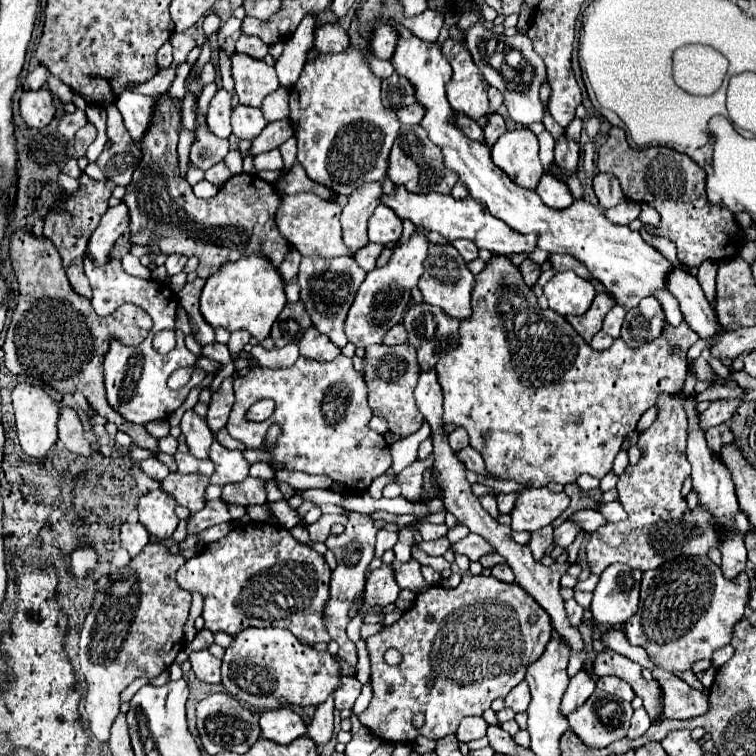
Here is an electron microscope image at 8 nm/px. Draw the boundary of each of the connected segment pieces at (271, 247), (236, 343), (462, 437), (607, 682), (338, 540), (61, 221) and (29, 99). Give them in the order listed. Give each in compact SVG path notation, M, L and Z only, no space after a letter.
M161 95L155 103L149 129L139 143L143 159L133 173L133 181L127 185L127 193L121 199L131 213L131 233L149 229L151 233L155 233L155 239L145 245L147 249L157 247L165 255L181 253L187 257L197 257L197 275L201 279L207 279L225 261L237 261L261 249L269 257L269 261L279 267L285 259L289 243L285 241L285 237L281 237L275 223L279 195L273 185L259 179L257 175L241 173L231 177L215 197L195 197L191 185L179 173L179 131L181 103L171 101L167 95Z
M237 331L237 333L231 333L231 339L229 339L229 351L231 351L231 355L233 355L233 359L237 359L237 353L249 343L249 333L245 333L245 331Z
M455 427L451 433L449 433L449 445L451 449L463 449L469 445L469 437L467 437L467 431L463 431L461 427Z
M601 677L601 679L597 679L597 687L607 691L607 693L613 693L613 695L617 695L623 701L629 701L629 703L635 699L631 685L627 681L621 681L619 677Z
M351 513L349 521L345 523L345 533L343 535L329 535L327 539L327 547L335 553L337 557L337 567L331 573L331 593L329 593L329 601L325 605L325 625L327 631L331 635L333 641L339 643L339 659L345 659L349 665L357 665L357 649L355 643L347 637L347 625L351 621L349 611L355 607L357 611L363 607L363 599L365 599L365 581L367 581L367 567L375 557L375 535L377 535L377 527L373 525L369 515L361 515L361 513Z
M81 173L79 185L81 185L79 191L75 191L71 195L65 195L63 201L57 203L47 213L43 233L59 249L59 253L63 257L63 267L67 271L67 277L69 277L69 283L73 285L73 289L77 293L81 293L83 297L91 299L91 287L89 287L89 281L87 281L85 271L83 271L83 255L85 255L85 247L87 247L87 241L89 241L93 229L97 227L101 215L107 211L107 201L109 201L111 191L115 189L115 185L113 185L113 181L95 181L85 173Z
M47 89L25 91L19 101L19 111L29 127L45 127L55 115L53 99Z

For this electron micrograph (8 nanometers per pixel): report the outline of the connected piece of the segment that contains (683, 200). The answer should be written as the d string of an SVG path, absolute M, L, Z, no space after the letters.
M611 127L607 141L597 153L597 169L601 173L615 175L629 201L647 203L661 215L657 235L667 237L677 245L677 259L683 265L699 267L705 259L729 259L739 253L741 245L745 245L733 213L725 207L709 203L705 195L705 171L683 153L659 145L633 149L629 147L623 129Z

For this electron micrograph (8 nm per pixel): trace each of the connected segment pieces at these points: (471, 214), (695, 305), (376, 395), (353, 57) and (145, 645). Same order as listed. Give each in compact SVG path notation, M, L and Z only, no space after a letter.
M395 187L391 195L381 195L379 203L391 207L401 219L409 219L415 227L425 227L429 231L435 231L443 235L449 243L457 239L469 239L473 241L479 249L489 249L491 253L497 255L511 255L511 253L531 253L535 249L537 235L521 235L513 231L509 225L505 225L501 219L493 217L485 205L473 201L471 197L457 201L451 195L441 195L441 193L427 193L427 195L413 195L405 187Z
M673 267L673 273L669 275L669 285L665 285L665 289L669 289L675 295L675 299L681 305L683 319L691 325L695 333L699 333L701 339L713 337L719 331L715 313L709 301L705 299L697 277L693 277L685 269Z
M405 343L405 345L369 345L365 357L363 357L363 367L365 367L365 383L369 387L369 407L373 415L379 415L387 421L389 431L399 435L401 439L417 433L421 429L423 417L421 411L415 405L413 399L413 389L417 385L419 377L419 365L417 365L417 351Z
M349 45L347 51L337 55L317 55L315 65L309 61L295 83L299 101L291 101L291 123L297 137L297 161L305 167L307 175L333 189L339 195L349 195L363 183L381 181L387 171L389 149L399 133L399 121L393 111L381 103L381 79L373 75L359 49Z
M147 543L145 549L137 557L133 557L127 567L111 573L107 589L97 593L93 609L89 611L83 623L81 641L79 641L79 661L87 681L85 707L89 713L89 729L101 743L107 743L109 729L119 713L119 705L121 705L119 693L137 677L145 677L145 675L149 679L159 677L165 669L169 669L175 655L185 645L183 625L189 617L191 593L183 591L175 581L175 573L183 563L185 563L185 557L171 555L163 543Z

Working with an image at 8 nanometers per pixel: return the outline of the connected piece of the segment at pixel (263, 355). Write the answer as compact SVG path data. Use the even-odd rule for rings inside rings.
M289 343L283 348L272 350L266 350L260 344L257 344L252 347L251 354L257 359L260 366L271 369L291 367L300 356L297 343Z

